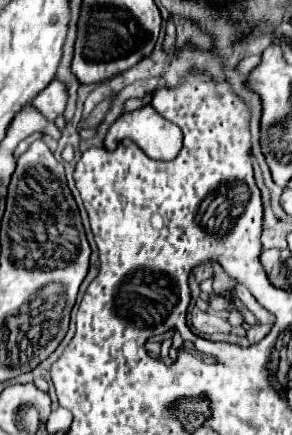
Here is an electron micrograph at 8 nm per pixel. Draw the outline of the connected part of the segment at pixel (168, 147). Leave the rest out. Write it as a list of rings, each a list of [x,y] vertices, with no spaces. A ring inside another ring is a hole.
[[[151,105],[119,117],[105,137],[105,147],[113,149],[113,143],[121,139],[135,141],[151,159],[161,161],[177,157],[183,141],[181,129],[165,121]]]

